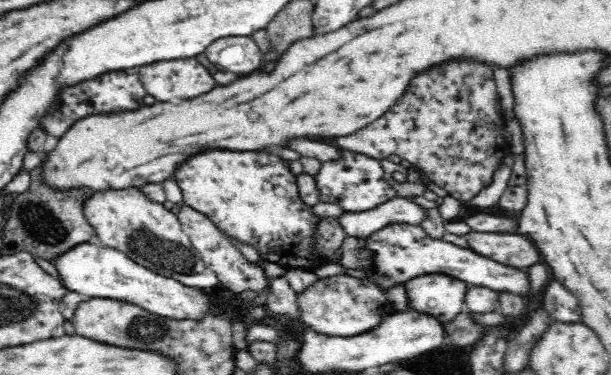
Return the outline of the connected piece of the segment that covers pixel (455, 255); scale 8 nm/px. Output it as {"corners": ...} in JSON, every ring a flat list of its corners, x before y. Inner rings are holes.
{"corners":[[394,223,364,238,365,249,370,251,371,267,362,269,373,286,383,294,391,288,404,285,413,277,439,274,463,282,469,287,480,286,497,292,515,293,529,299,530,281,526,270,505,266,483,257,469,248,462,248,441,239,433,239,420,224]]}

